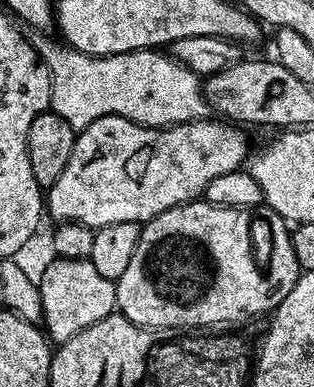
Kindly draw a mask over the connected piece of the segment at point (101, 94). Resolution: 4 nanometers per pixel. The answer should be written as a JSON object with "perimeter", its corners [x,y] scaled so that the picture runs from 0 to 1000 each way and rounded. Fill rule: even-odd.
{"perimeter":[[[83,72],[76,90],[124,158],[143,165],[159,186],[159,279],[239,336],[277,331],[296,310],[334,300],[392,300],[424,320],[455,320],[462,331],[525,331],[545,320],[596,320],[615,310],[640,310],[659,297],[662,269],[650,256],[646,209],[611,181],[554,152],[551,142],[513,145],[513,132],[455,129],[354,145],[283,145],[220,119],[201,119],[182,101],[156,103],[146,96],[156,90],[118,72]]]}

